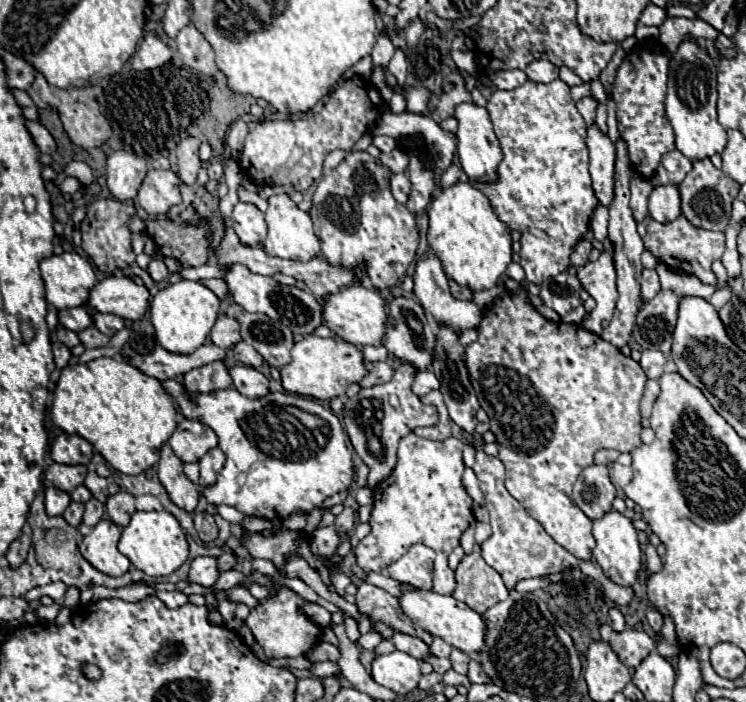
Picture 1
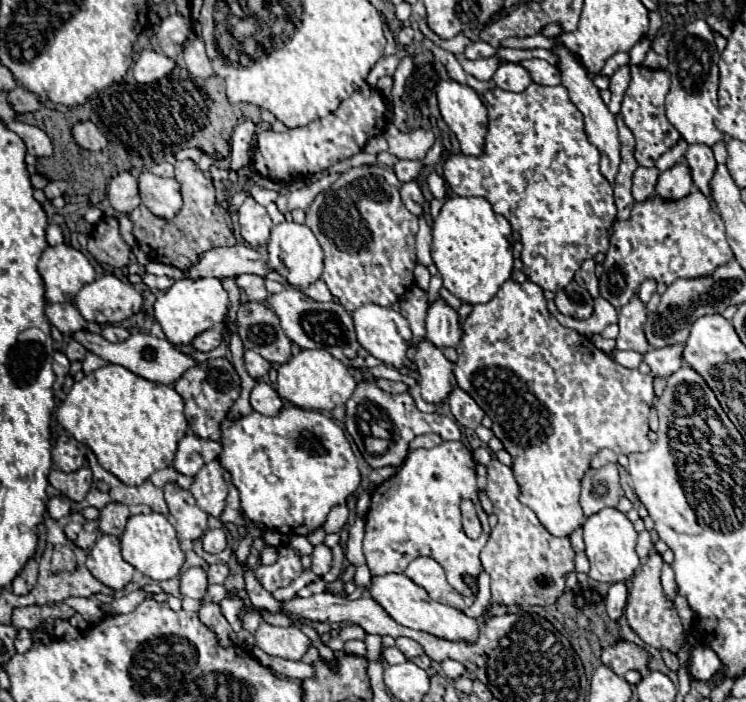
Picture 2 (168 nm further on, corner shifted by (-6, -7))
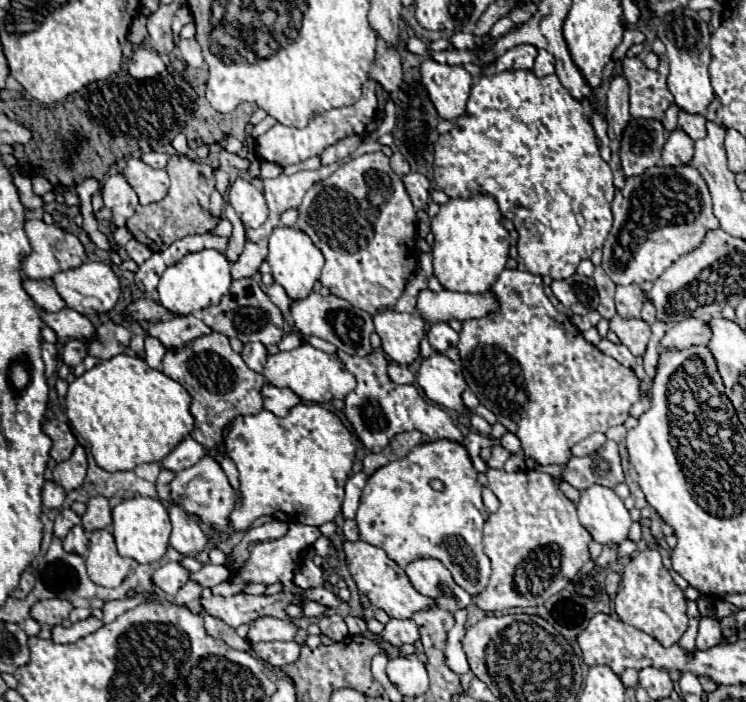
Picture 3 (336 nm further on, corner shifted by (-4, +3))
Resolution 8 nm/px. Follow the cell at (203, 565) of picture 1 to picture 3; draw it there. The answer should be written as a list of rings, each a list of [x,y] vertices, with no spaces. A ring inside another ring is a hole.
[[[168,562],[154,574],[154,584],[158,584],[166,594],[176,594],[190,580],[190,572],[182,568],[180,562]]]

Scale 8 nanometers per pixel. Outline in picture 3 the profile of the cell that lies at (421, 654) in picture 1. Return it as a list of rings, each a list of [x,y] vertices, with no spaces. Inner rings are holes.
[[[390,620],[384,628],[384,632],[380,634],[384,640],[388,640],[394,646],[402,646],[402,644],[414,644],[416,640],[420,640],[418,628],[412,620]]]

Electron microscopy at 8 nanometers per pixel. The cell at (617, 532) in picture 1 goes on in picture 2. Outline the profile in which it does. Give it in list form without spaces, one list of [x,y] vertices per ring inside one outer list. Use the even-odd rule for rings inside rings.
[[[602,508],[600,512],[592,514],[584,522],[584,544],[586,554],[590,558],[590,572],[588,576],[598,582],[624,582],[634,576],[634,572],[640,566],[638,554],[636,554],[636,530],[626,514],[622,514],[616,508]]]

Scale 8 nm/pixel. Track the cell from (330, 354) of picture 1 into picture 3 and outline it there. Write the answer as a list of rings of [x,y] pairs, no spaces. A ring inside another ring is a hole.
[[[302,344],[290,352],[278,352],[276,356],[268,356],[264,366],[264,378],[268,384],[278,388],[290,388],[300,400],[326,404],[334,398],[344,398],[348,392],[356,388],[354,376],[346,370],[342,360],[334,354],[326,354],[310,344]]]

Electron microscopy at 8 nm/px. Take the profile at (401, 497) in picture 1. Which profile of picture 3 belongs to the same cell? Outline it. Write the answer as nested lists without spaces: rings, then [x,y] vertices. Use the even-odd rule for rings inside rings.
[[[434,440],[418,444],[402,460],[378,468],[366,482],[356,512],[360,538],[382,548],[398,566],[418,558],[438,558],[454,576],[454,582],[468,594],[480,594],[490,578],[490,560],[482,550],[482,524],[486,510],[482,504],[482,484],[466,448],[454,440]],[[430,480],[444,482],[444,492],[436,492]]]

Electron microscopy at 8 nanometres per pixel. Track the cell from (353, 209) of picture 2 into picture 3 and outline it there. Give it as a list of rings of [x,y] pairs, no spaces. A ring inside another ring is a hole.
[[[372,152],[342,164],[332,176],[314,184],[306,192],[298,212],[300,216],[296,226],[312,238],[312,242],[326,258],[320,282],[328,286],[334,296],[344,298],[354,308],[360,308],[368,314],[376,314],[396,304],[410,274],[418,266],[414,256],[416,210],[408,198],[402,178],[390,168],[388,156],[384,156],[382,152]]]

